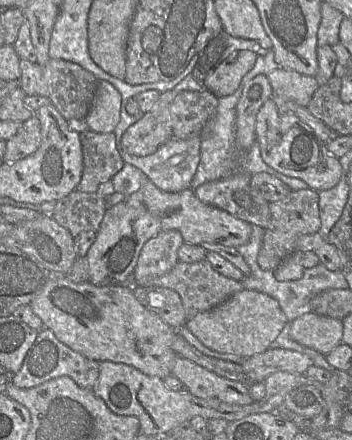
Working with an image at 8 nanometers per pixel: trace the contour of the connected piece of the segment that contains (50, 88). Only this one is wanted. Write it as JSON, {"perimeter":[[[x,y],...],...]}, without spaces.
{"perimeter":[[[21,59],[20,70],[20,87],[27,96],[47,97],[67,121],[86,117],[99,81],[94,74],[76,63],[62,59],[50,59],[46,65]]]}

